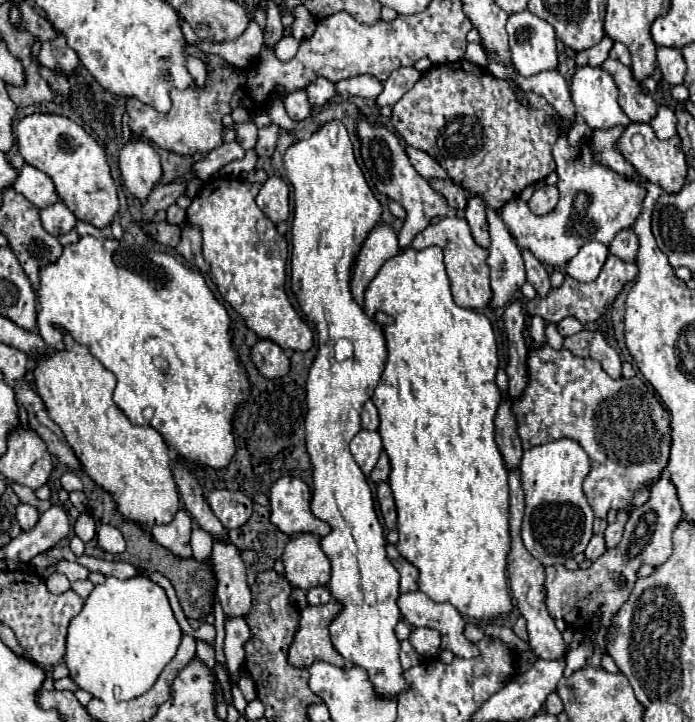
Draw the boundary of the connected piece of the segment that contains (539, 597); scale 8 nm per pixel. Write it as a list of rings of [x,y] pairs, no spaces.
[[[514,469],[510,471],[510,537],[512,537],[512,547],[508,555],[508,573],[510,573],[510,589],[516,599],[516,607],[522,613],[522,617],[528,621],[528,635],[530,635],[530,647],[540,659],[552,659],[552,657],[562,657],[566,653],[566,643],[562,639],[562,633],[556,629],[554,619],[550,617],[546,609],[546,595],[544,595],[544,565],[536,561],[524,547],[520,539],[520,527],[522,527],[522,517],[524,517],[524,493],[520,487],[520,473]]]

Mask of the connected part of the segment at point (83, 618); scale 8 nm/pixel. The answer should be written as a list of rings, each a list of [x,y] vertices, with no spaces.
[[[106,577],[102,585],[94,587],[84,603],[84,609],[70,621],[64,661],[70,669],[70,677],[78,683],[78,687],[92,693],[96,699],[102,699],[104,703],[130,701],[146,693],[156,683],[162,669],[176,655],[180,639],[182,631],[170,609],[166,591],[158,583],[146,577],[130,577],[126,581]]]

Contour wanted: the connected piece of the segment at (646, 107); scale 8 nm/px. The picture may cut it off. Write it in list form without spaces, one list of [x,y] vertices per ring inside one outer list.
[[[606,59],[600,65],[606,73],[612,75],[612,79],[618,85],[620,97],[618,103],[624,109],[624,113],[634,121],[634,123],[650,123],[652,117],[656,115],[658,105],[654,103],[654,99],[640,89],[640,85],[634,81],[632,77],[632,69],[622,65],[616,59]]]

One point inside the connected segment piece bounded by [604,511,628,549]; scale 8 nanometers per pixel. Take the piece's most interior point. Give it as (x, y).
(613, 534)

